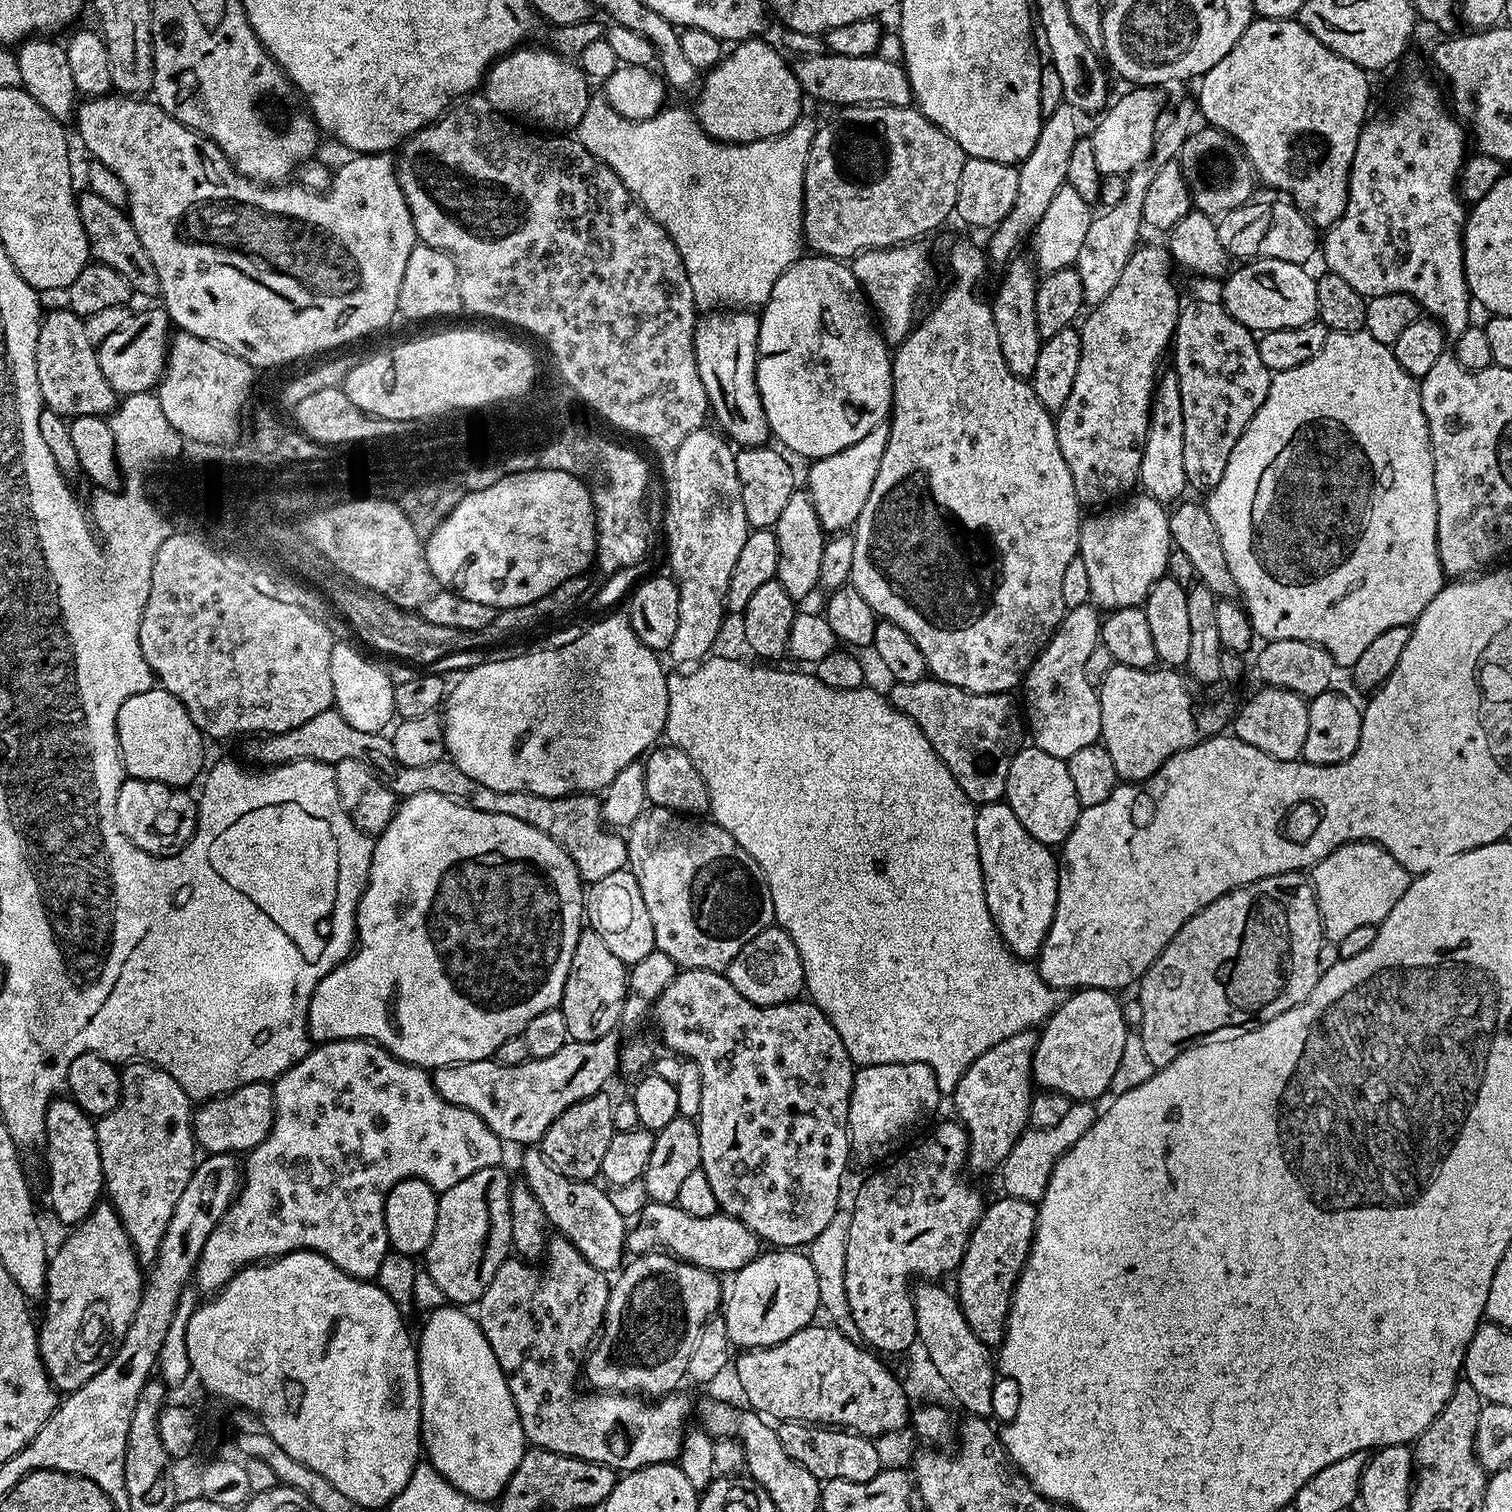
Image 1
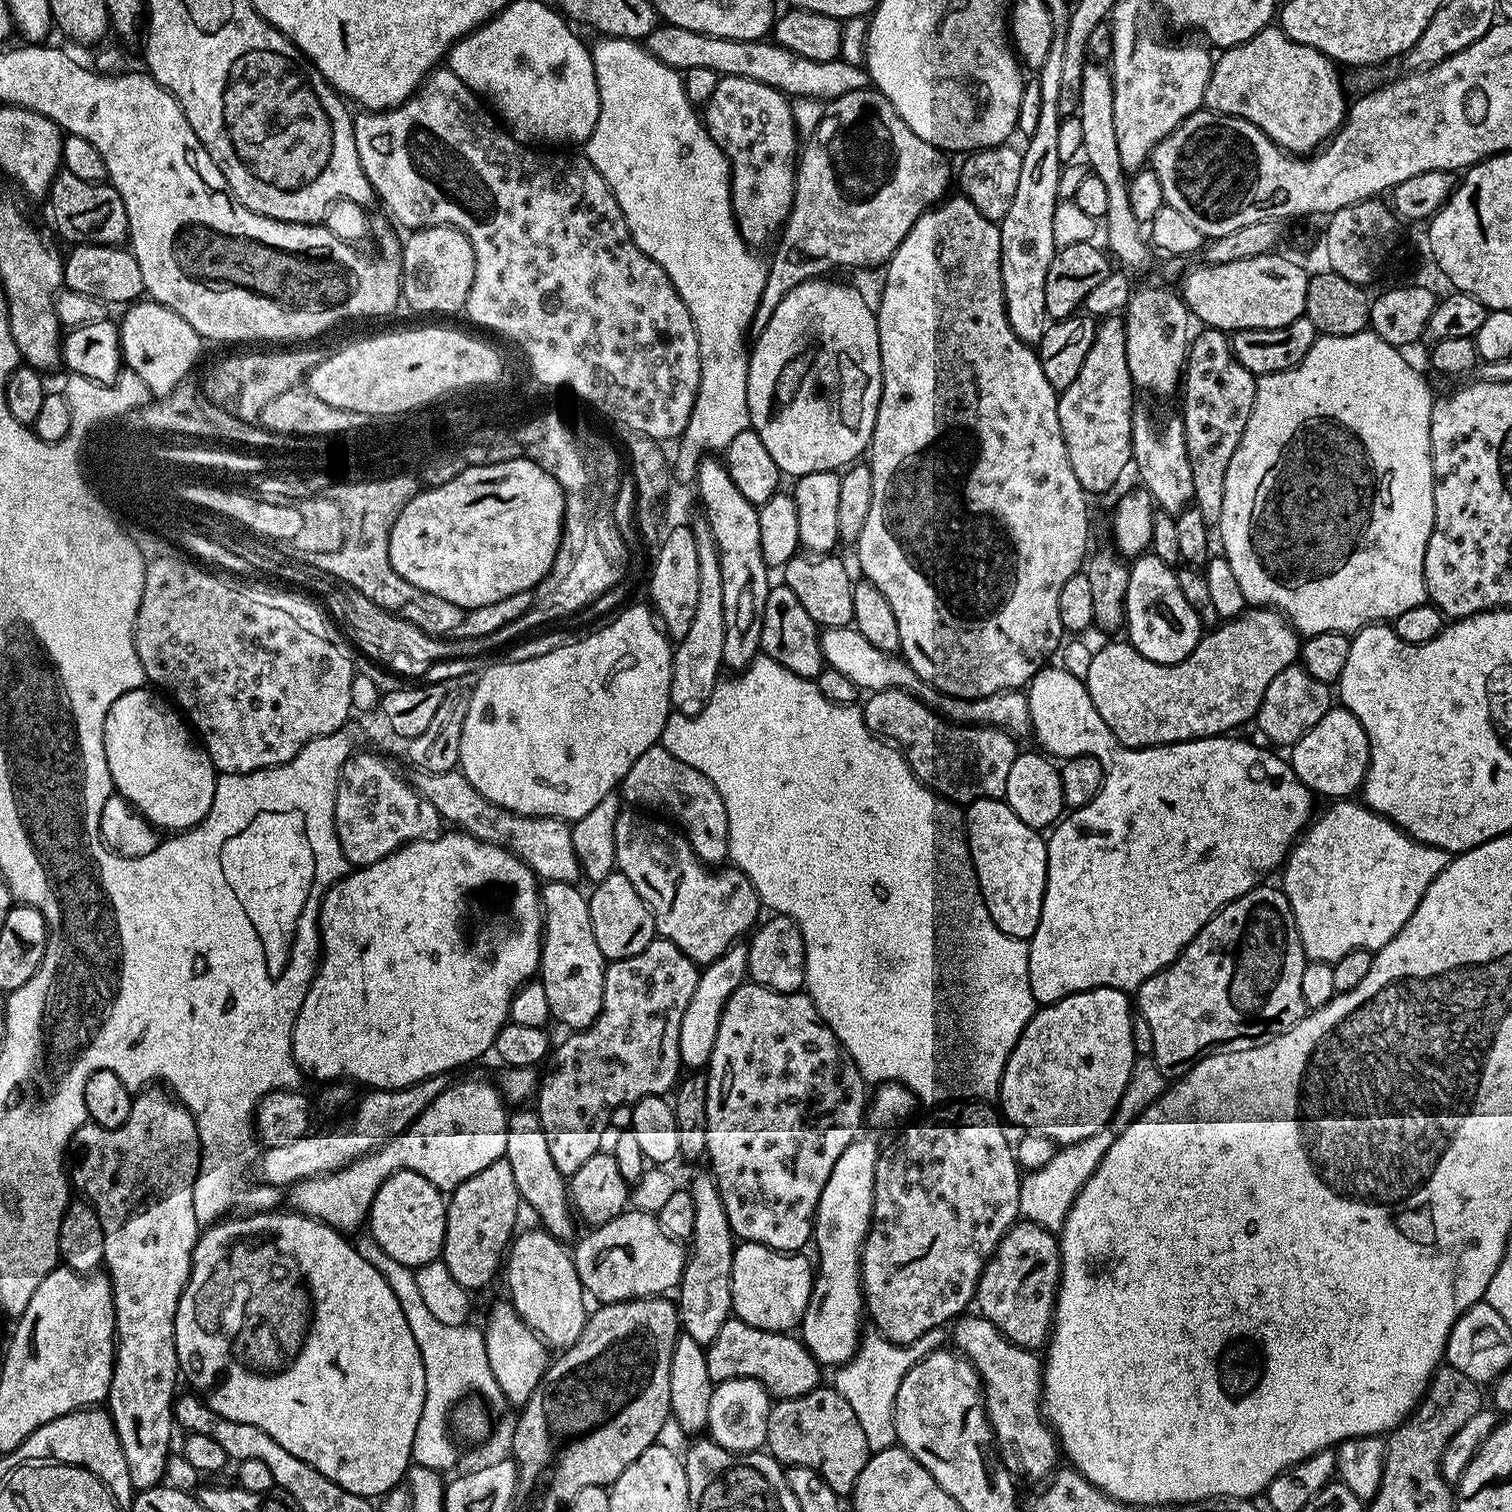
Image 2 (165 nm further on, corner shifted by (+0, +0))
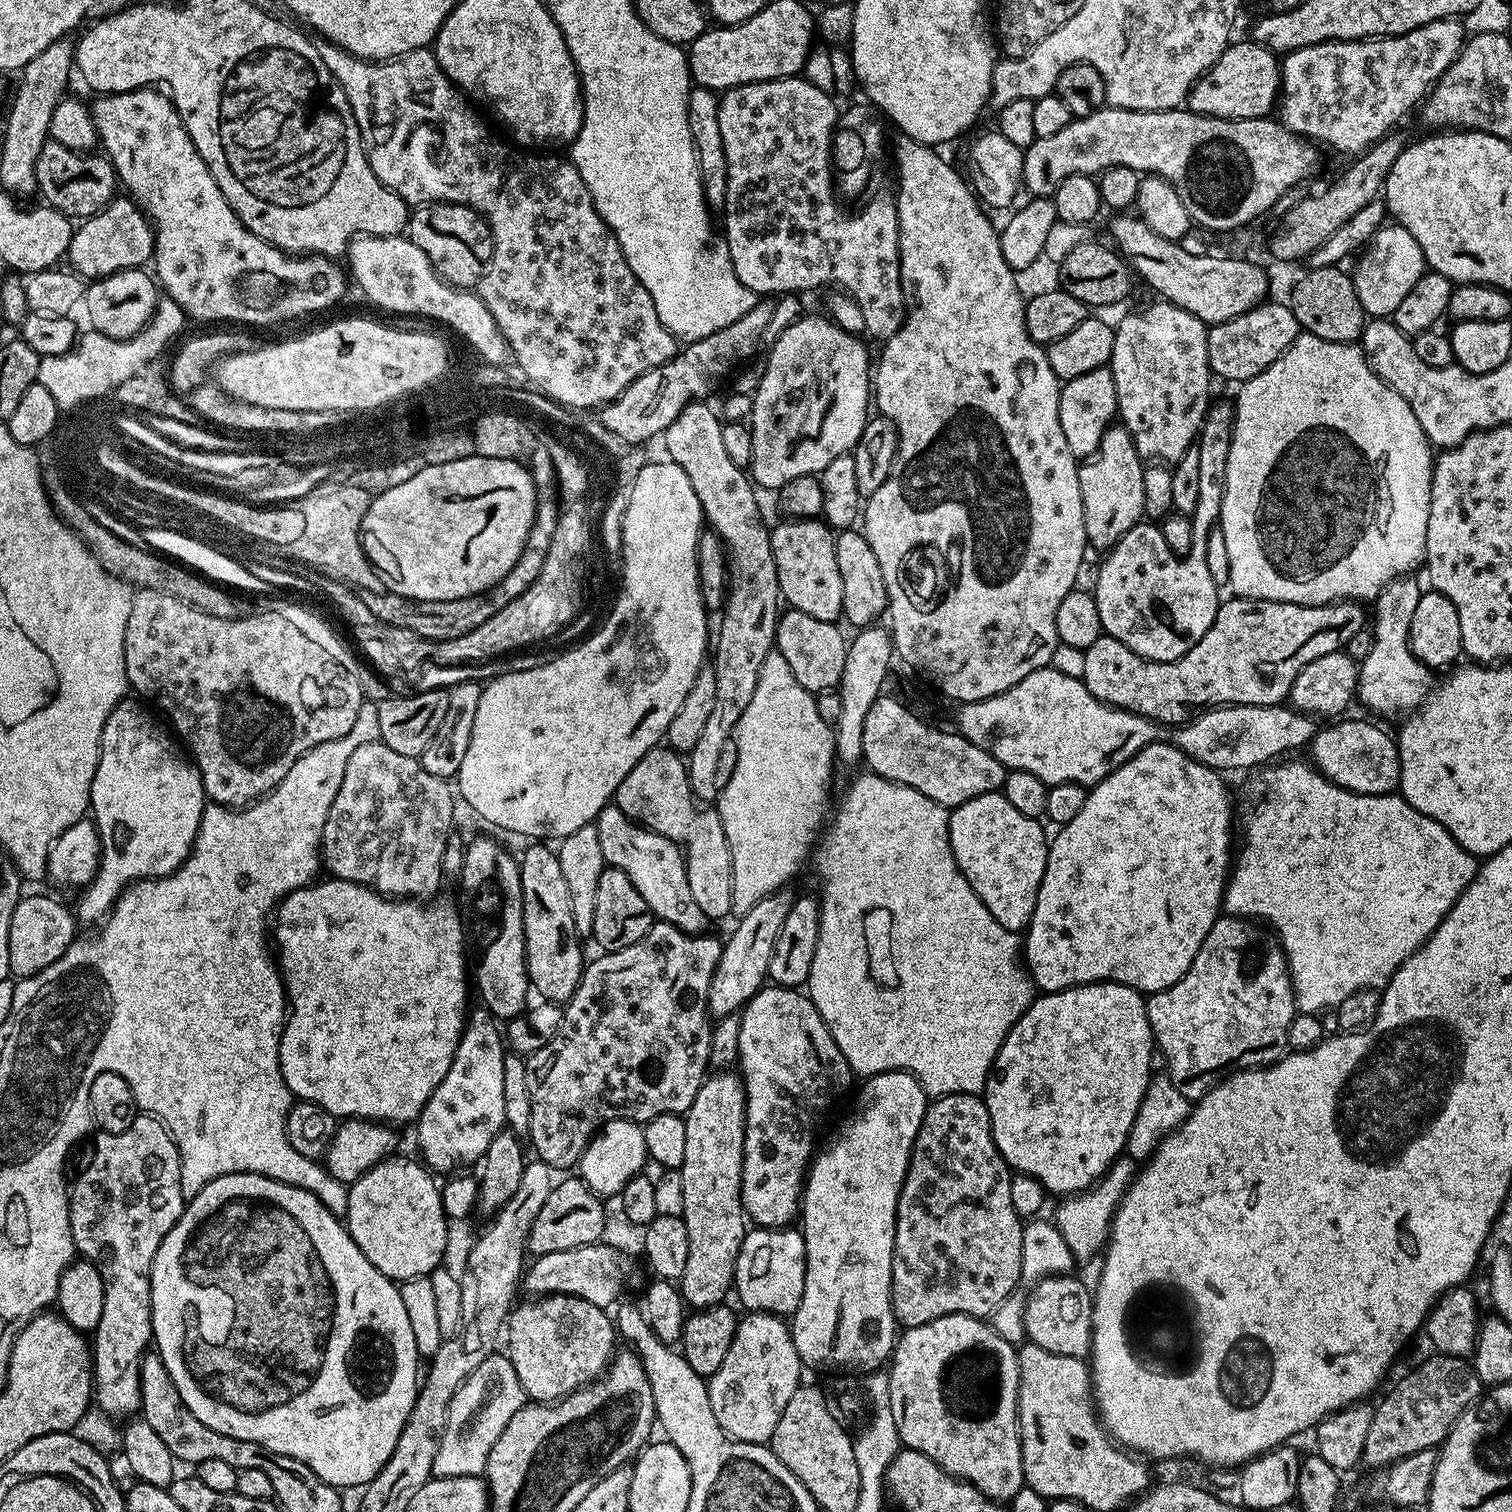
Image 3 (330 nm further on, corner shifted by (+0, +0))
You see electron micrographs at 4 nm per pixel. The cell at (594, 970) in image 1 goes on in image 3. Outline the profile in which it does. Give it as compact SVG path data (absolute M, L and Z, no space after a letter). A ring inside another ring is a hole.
M532 842L519 857L522 878L522 914L526 938L526 966L528 982L541 1001L563 1005L579 986L584 973L586 955L580 949L581 936L574 926L570 910L570 889L558 866L555 851L547 843ZM549 848L549 849L548 849Z

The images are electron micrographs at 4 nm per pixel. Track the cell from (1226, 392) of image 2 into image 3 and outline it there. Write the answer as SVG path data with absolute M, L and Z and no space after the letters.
M1213 403L1204 415L1198 437L1202 471L1198 506L1191 514L1194 546L1190 546L1190 554L1175 556L1170 546L1166 546L1159 527L1152 522L1141 522L1108 549L1096 572L1094 595L1104 632L1147 660L1170 662L1182 658L1210 630L1220 609L1222 596L1216 593L1218 586L1206 567L1206 542L1210 530L1217 527L1222 510L1226 462L1230 458L1235 421L1236 409L1231 403Z

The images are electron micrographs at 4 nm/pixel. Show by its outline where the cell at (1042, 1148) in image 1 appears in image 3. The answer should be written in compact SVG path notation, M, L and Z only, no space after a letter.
M1121 1154L1112 1163L1107 1175L1101 1177L1100 1181L1087 1191L1067 1197L1059 1203L1061 1205L1056 1210L1054 1223L1071 1250L1073 1261L1077 1265L1088 1263L1095 1255L1097 1257L1107 1245L1113 1214L1137 1171L1137 1161L1128 1155Z

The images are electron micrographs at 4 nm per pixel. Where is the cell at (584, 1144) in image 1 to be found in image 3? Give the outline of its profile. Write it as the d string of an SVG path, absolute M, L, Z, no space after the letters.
M663 922L653 923L646 935L634 946L626 946L617 952L604 952L597 960L589 959L584 966L584 973L574 994L563 1005L564 1017L562 1026L558 1026L558 1034L542 1046L533 1056L527 1057L526 1086L530 1086L530 1126L528 1136L532 1138L535 1159L547 1164L553 1170L559 1168L575 1169L580 1163L580 1155L586 1150L592 1137L611 1120L634 1120L647 1122L661 1114L683 1114L694 1102L700 1087L704 1085L706 1073L710 1065L710 1038L712 1037L713 1021L708 1011L708 991L714 978L714 970L720 961L721 941L709 934L689 934L678 930L678 926Z

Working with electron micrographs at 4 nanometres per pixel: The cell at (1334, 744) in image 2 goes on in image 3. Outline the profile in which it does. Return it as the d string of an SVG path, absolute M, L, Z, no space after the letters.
M1340 718L1335 722L1329 723L1332 724L1329 728L1321 727L1317 731L1316 735L1313 736L1312 742L1310 745L1310 753L1312 752L1312 757L1310 757L1311 763L1314 765L1316 771L1321 772L1323 776L1326 777L1330 782L1337 784L1339 788L1346 789L1347 792L1357 792L1358 795L1386 795L1388 793L1395 793L1400 787L1400 749L1398 747L1397 741L1392 740L1379 728L1376 724L1371 724L1368 720L1344 720L1348 718Z

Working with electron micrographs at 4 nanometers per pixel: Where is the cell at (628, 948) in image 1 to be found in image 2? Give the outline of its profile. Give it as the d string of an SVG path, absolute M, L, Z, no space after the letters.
M613 870L593 888L596 889L588 896L590 922L594 926L594 942L598 942L598 950L602 950L605 961L634 958L634 954L642 954L642 950L646 950L646 946L657 939L658 933L650 906L642 894L634 890L634 882L630 882L626 874Z

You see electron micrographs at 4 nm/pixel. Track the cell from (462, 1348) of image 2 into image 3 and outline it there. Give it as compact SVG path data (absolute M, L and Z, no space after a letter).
M493 1354L482 1362L477 1375L468 1376L464 1385L454 1394L452 1404L448 1408L448 1417L444 1433L438 1446L438 1454L434 1454L433 1477L438 1476L484 1476L488 1467L490 1450L494 1450L494 1442L498 1442L498 1434L506 1430L506 1422L518 1414L518 1410L526 1403L524 1387L518 1382L518 1374L514 1374L514 1366L507 1355Z

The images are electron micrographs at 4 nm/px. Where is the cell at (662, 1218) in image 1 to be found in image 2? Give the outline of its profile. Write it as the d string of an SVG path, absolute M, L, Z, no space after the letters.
M626 1210L621 1216L614 1217L610 1222L597 1224L588 1233L575 1241L574 1259L578 1278L582 1282L585 1293L592 1296L600 1304L617 1304L623 1300L647 1300L660 1298L668 1291L675 1289L684 1273L686 1248L679 1240L668 1236L651 1212Z

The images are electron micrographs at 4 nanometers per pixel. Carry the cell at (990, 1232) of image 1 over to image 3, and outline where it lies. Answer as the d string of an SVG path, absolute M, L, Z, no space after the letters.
M1075 1274L1050 1275L1035 1283L1027 1293L1024 1335L1050 1354L1087 1357L1092 1351L1093 1293Z

